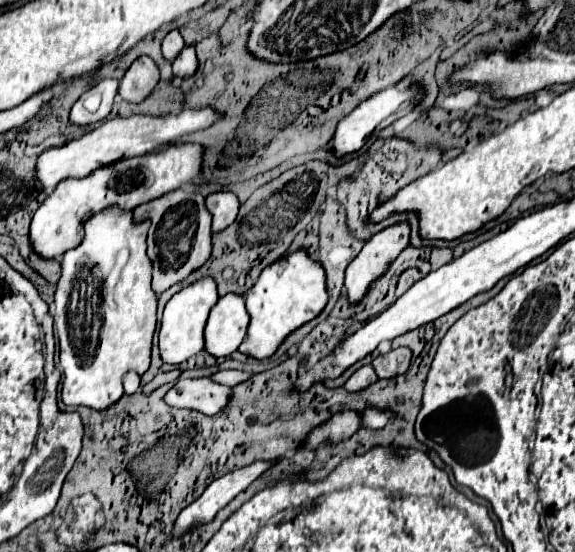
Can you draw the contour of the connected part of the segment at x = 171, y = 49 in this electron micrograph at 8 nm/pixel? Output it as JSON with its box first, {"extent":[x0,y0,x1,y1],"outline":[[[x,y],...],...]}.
{"extent":[163,29,187,61],"outline":[[[177,29],[167,33],[167,37],[163,39],[163,55],[165,55],[165,59],[173,61],[179,55],[179,51],[183,51],[185,45],[187,43],[185,43],[185,39],[181,37],[181,33]]]}

